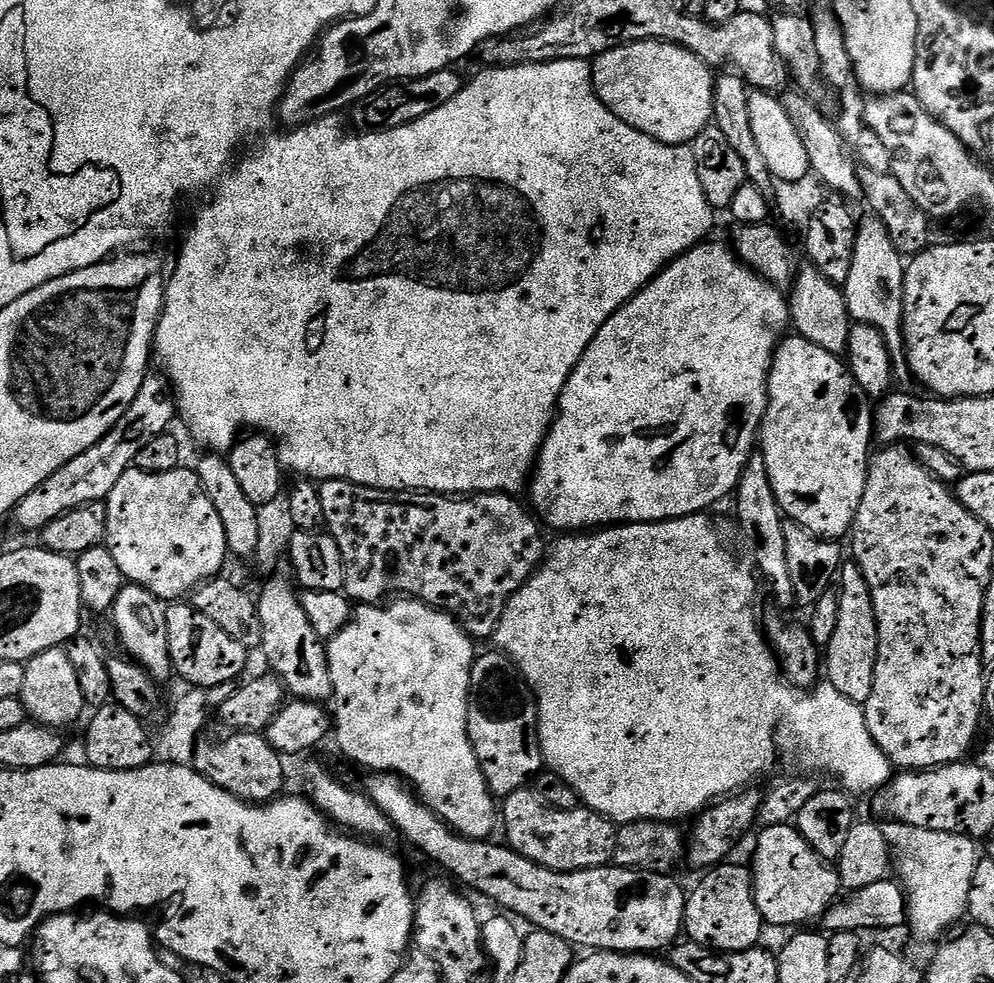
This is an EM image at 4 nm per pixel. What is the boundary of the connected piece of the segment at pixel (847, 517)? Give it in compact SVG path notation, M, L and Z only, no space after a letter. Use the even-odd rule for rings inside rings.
M799 334L789 335L777 344L776 355L772 357L772 368L768 371L768 409L760 426L758 448L766 458L766 470L770 470L770 486L774 486L774 498L778 498L780 511L791 523L801 524L810 534L833 542L839 541L841 539L839 536L847 537L851 533L852 523L858 514L858 506L862 502L862 494L868 485L868 461L870 449L874 444L873 413L873 405L864 395L864 391L856 385L856 380L848 371L845 361L837 353L822 350L822 346L810 342Z

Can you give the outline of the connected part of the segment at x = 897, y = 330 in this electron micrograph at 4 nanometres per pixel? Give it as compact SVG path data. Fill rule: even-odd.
M875 218L861 219L856 230L854 262L850 278L842 285L848 315L855 323L874 326L892 351L893 361L905 359L904 350L904 269L905 257L894 246L886 226Z

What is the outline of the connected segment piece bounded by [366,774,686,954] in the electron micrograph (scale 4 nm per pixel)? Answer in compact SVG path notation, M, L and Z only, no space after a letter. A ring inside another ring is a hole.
M391 774L369 777L366 795L386 814L397 833L401 832L426 859L453 872L465 889L473 888L478 895L493 900L500 907L497 909L521 921L529 920L533 929L558 934L577 949L588 948L584 950L592 952L660 954L663 948L671 949L681 939L686 892L671 880L671 875L649 872L640 884L639 871L619 866L577 872L550 870L530 862L530 858L522 858L522 854L503 843L472 840L454 831L425 806L401 777ZM639 884L640 892L632 893Z

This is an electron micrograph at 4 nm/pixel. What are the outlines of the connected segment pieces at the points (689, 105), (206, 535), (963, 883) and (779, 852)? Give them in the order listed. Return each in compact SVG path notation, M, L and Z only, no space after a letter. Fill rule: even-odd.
M643 40L637 44L627 44L624 48L615 48L606 54L597 56L591 61L592 65L592 85L596 91L596 97L605 104L615 116L622 118L622 122L626 122L626 126L630 126L639 132L645 132L650 138L654 138L663 144L674 144L677 146L691 145L692 139L704 128L709 127L713 123L712 107L714 106L714 72L707 64L702 62L702 58L698 58L694 54L690 54L690 50L686 50L677 44L664 44L660 40Z
M135 466L128 468L126 474L118 478L114 490L110 490L106 507L106 547L114 554L114 562L118 562L118 570L122 570L127 583L150 590L159 600L176 602L195 592L198 585L217 579L223 573L220 571L224 568L224 559L230 556L226 530L222 530L222 518L218 518L214 502L204 493L191 467L181 466L166 474L150 474Z
M899 822L885 823L883 829L907 897L907 927L912 927L920 940L939 941L947 928L968 916L968 899L978 863L977 841L971 836L922 830Z
M791 823L761 827L759 832L756 857L750 861L750 867L754 902L765 925L795 929L797 926L811 925L808 924L811 920L819 921L837 903L838 894L842 892L840 876L835 867L829 866Z

